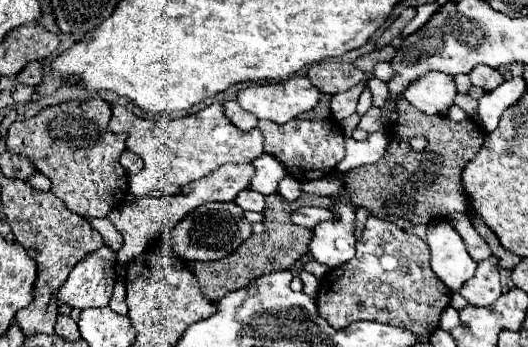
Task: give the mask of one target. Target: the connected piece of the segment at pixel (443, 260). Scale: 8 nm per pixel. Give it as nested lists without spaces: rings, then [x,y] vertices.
[[[447,220],[440,221],[428,225],[426,245],[430,247],[432,271],[452,293],[458,293],[458,289],[474,276],[477,267],[462,238]]]

